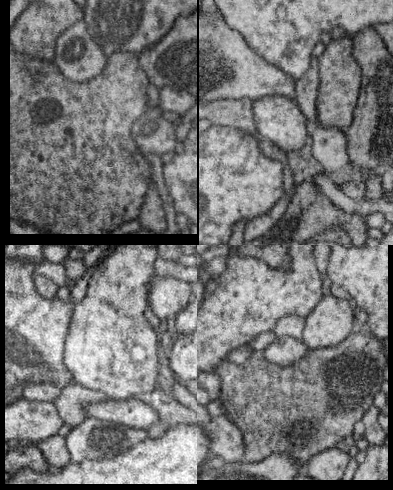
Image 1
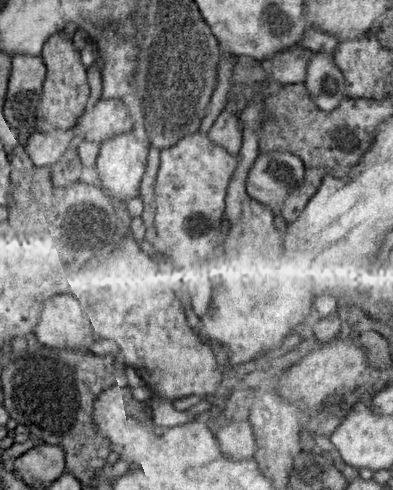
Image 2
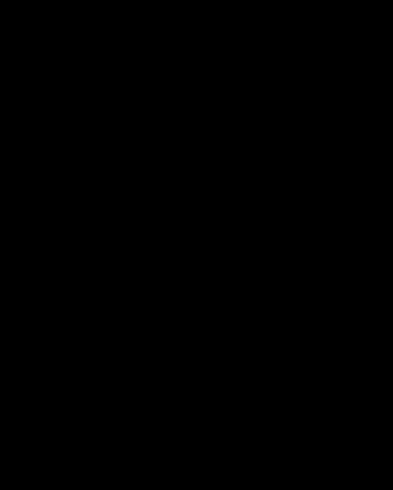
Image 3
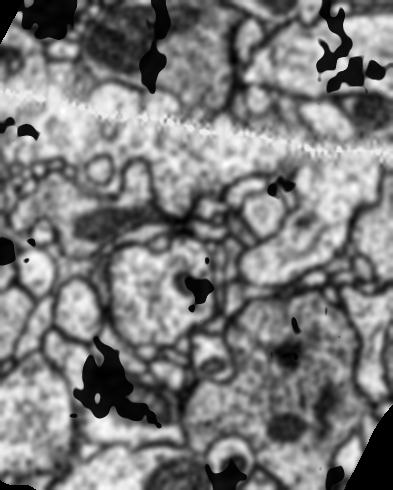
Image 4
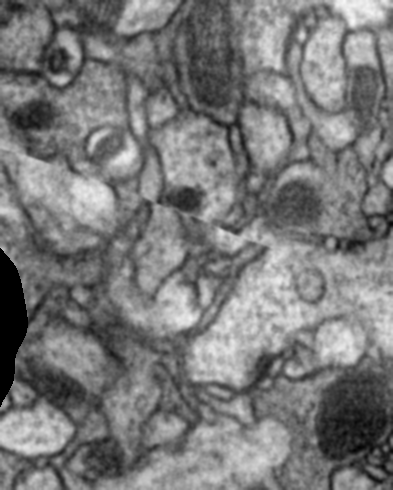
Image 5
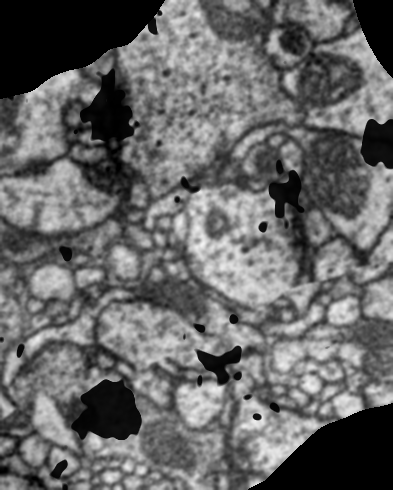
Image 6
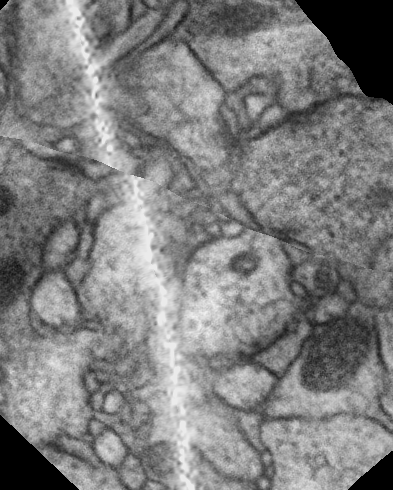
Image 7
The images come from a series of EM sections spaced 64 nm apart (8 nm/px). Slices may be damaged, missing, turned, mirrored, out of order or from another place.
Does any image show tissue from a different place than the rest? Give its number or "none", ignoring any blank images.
none

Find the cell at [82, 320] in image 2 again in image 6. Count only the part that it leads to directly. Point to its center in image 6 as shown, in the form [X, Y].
[196, 404]

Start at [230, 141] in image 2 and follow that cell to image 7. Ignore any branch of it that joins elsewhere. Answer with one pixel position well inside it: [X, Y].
[332, 306]

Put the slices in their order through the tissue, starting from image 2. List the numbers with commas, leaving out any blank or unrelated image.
2, 5, 4, 1, 7, 6

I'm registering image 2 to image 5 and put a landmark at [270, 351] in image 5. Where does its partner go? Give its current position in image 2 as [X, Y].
[136, 361]

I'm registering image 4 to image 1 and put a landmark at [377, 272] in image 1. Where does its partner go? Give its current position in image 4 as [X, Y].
[59, 125]

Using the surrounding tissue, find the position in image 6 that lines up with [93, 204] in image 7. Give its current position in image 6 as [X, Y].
[85, 343]

